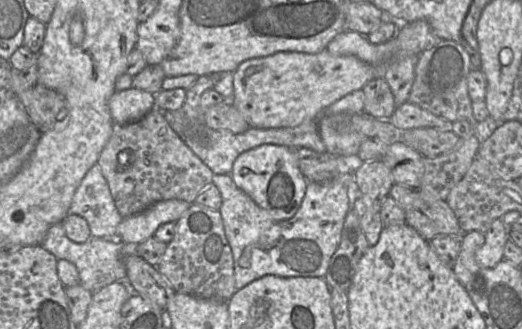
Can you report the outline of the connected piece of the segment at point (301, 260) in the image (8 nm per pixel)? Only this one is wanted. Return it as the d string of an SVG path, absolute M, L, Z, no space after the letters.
M354 173L339 174L329 182L308 182L296 214L288 220L276 221L239 189L230 175L214 174L212 184L218 188L222 198L219 212L222 216L226 238L232 250L237 290L265 275L324 277L330 259L340 243L345 216L352 208L354 201L362 195L356 184Z

